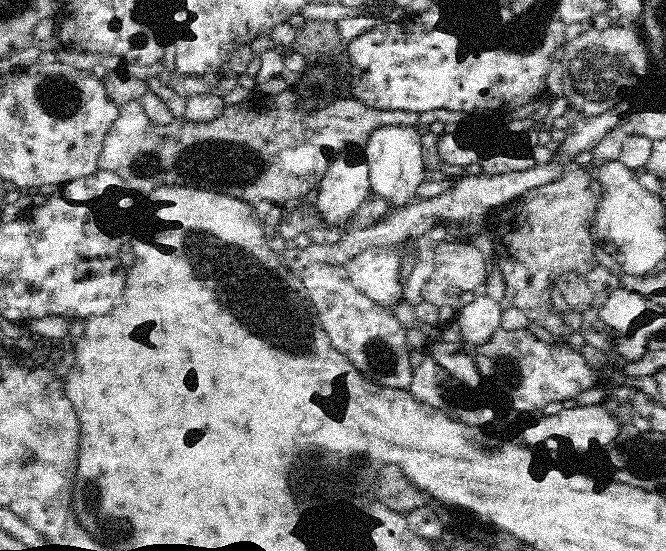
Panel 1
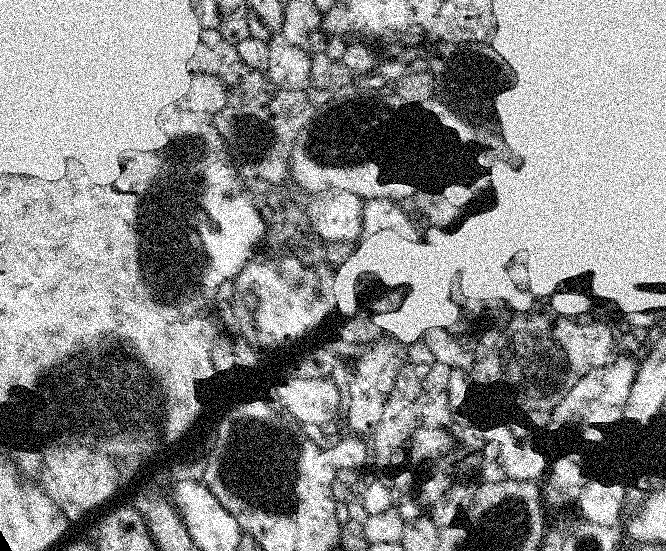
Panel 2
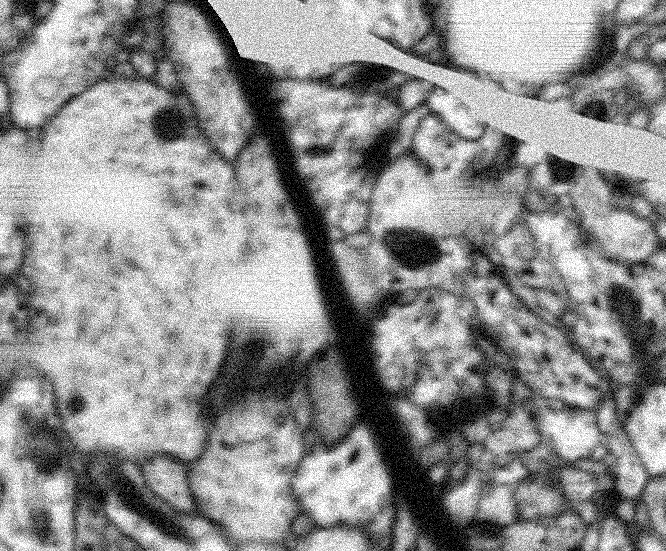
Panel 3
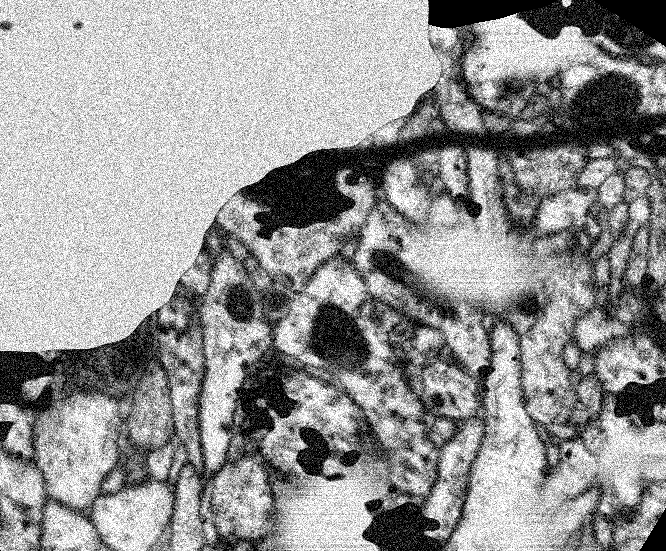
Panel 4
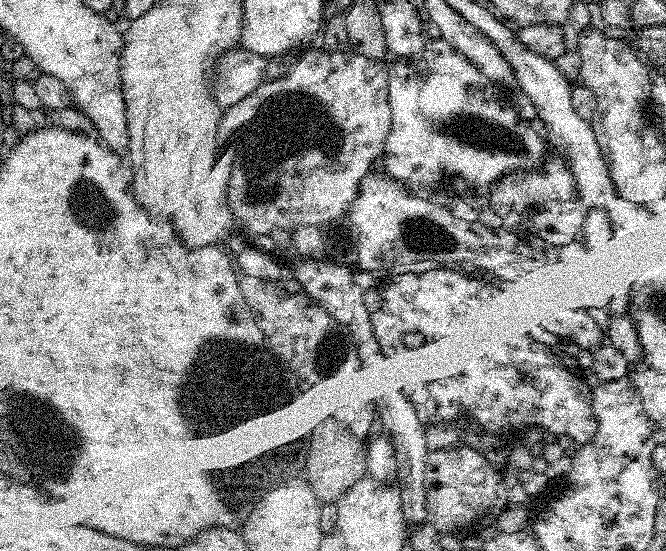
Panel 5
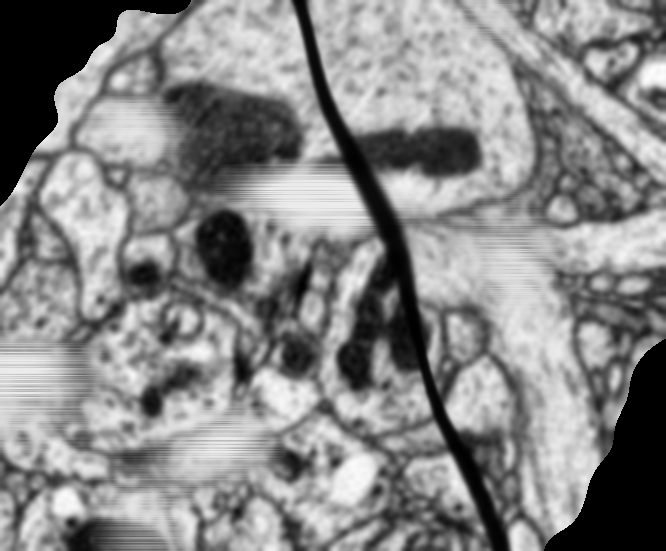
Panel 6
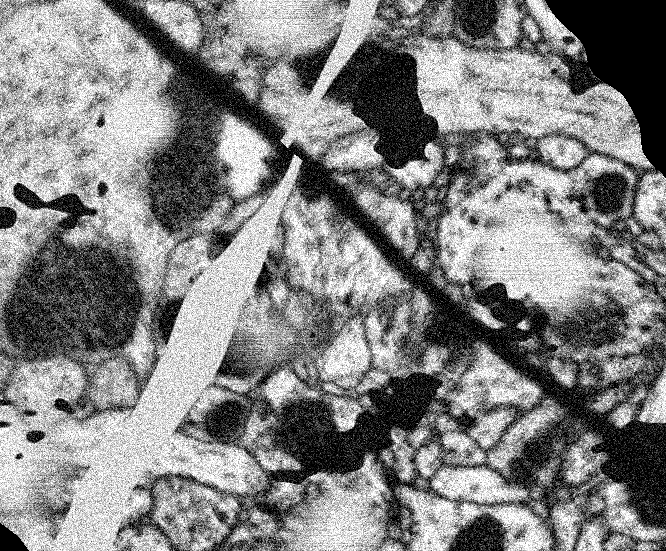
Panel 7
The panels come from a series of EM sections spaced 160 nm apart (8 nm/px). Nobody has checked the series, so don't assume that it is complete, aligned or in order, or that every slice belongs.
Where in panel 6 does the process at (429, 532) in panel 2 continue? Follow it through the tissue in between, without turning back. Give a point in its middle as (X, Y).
(209, 502)

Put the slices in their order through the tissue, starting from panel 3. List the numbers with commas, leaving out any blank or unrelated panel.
3, 4, 5, 6, 7, 2, 1

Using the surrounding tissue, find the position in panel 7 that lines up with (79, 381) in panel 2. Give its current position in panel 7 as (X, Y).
(45, 306)

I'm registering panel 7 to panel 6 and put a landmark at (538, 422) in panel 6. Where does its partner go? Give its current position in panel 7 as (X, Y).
(497, 100)

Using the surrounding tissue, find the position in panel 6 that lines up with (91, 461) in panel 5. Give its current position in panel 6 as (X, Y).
(275, 2)

